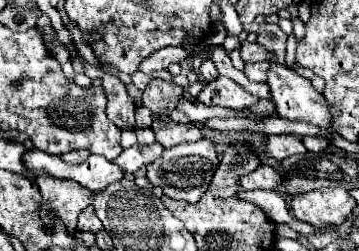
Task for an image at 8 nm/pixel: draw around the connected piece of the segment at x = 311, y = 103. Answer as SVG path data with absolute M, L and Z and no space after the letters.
M270 64L268 86L282 118L302 120L332 130L326 100L320 92L314 90L308 78L296 74L288 66Z

